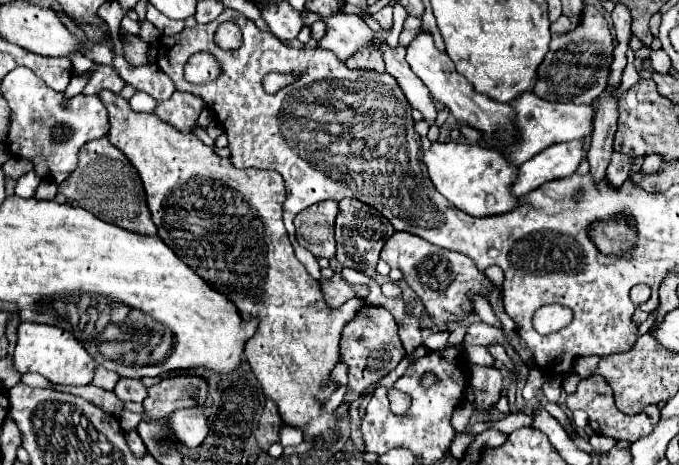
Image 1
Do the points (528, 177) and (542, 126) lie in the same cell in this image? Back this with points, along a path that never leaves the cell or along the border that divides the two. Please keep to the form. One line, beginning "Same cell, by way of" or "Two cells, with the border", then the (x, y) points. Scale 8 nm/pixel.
Two cells, with the border (519, 166), (551, 145), (582, 139)

